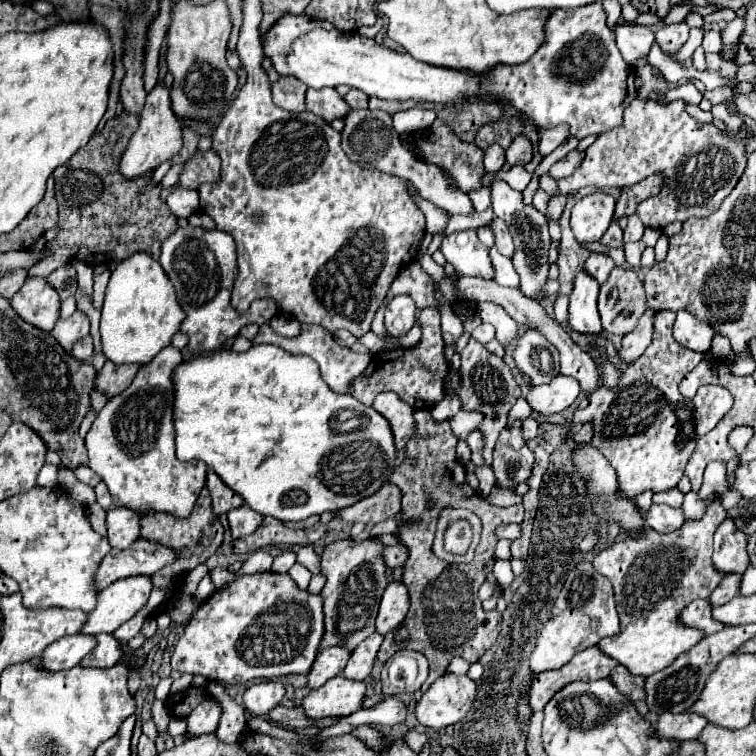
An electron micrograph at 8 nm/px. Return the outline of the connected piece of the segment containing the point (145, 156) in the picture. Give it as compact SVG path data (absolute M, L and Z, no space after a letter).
M163 82L155 84L155 88L149 92L145 108L141 112L141 120L139 120L139 128L133 134L133 138L129 140L127 150L123 152L121 158L121 174L127 178L135 178L147 170L155 170L163 160L173 158L183 146L181 140L181 122L175 118L173 110L171 110L171 100L169 100L169 90Z

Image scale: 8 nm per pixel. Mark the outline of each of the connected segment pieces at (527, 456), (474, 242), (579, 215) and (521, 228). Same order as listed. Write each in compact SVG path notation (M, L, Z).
M519 420L513 422L503 430L499 436L499 442L493 450L493 464L491 464L497 484L501 488L513 490L521 482L527 482L533 470L533 452L527 448L521 430Z
M475 230L453 232L441 242L441 252L451 262L459 276L491 278L489 250L479 242Z
M589 194L573 206L571 230L579 244L597 242L613 220L615 198L609 194Z
M485 174L483 176L483 184L485 186L491 186L493 192L491 192L491 208L495 210L495 216L505 220L509 230L511 230L511 236L513 236L513 244L515 244L515 254L513 254L513 266L521 278L521 284L519 284L519 290L537 300L537 302L543 302L547 300L547 296L543 294L543 286L547 284L549 280L549 258L547 258L547 252L549 252L549 244L551 244L551 238L549 238L549 226L547 226L547 218L541 216L539 210L535 210L533 206L527 206L523 202L523 194L513 190L507 182L503 180L493 180L493 174Z

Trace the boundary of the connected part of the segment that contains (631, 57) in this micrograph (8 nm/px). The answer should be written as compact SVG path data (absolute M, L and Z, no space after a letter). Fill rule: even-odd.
M627 22L615 26L615 38L617 38L617 48L621 50L625 62L631 66L639 56L649 54L651 44L655 42L651 28L639 24L627 24Z

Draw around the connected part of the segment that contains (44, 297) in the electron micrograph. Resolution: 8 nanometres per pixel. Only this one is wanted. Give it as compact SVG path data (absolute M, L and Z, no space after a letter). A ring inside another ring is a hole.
M29 276L23 288L11 298L11 306L25 322L37 326L39 330L51 332L51 326L59 320L61 300L45 278Z

